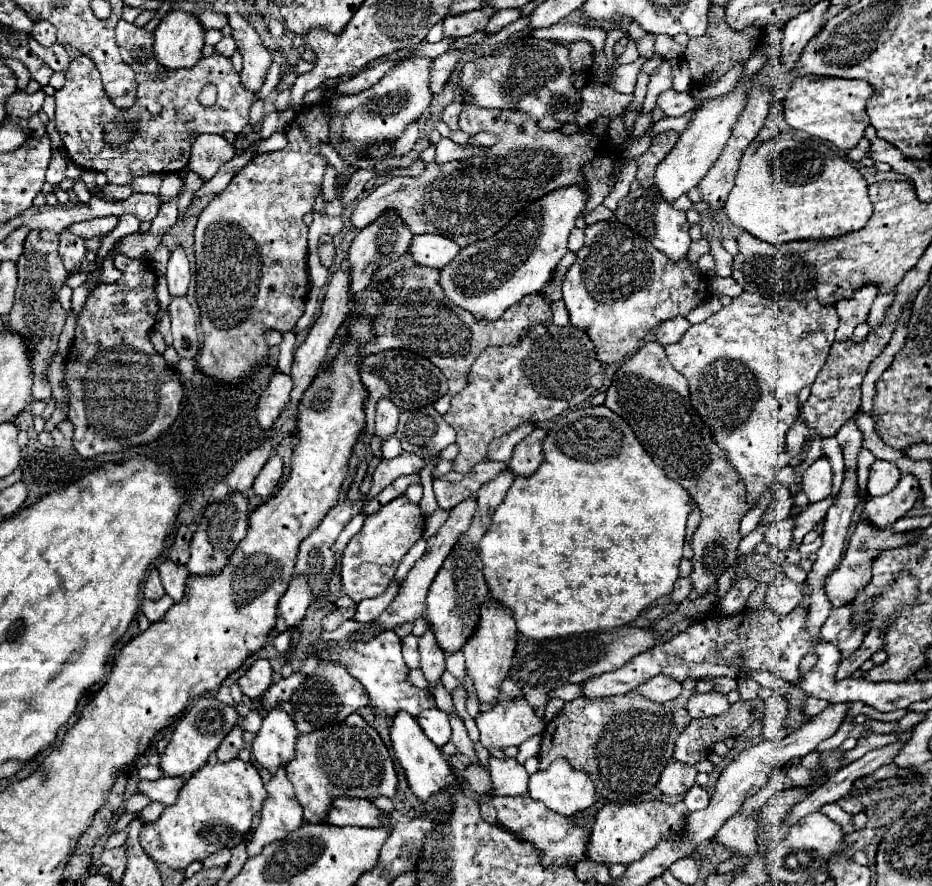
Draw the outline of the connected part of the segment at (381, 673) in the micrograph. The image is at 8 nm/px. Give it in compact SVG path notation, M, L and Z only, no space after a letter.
M382 632L382 636L372 638L370 642L338 642L338 646L330 644L332 662L346 664L352 676L360 680L364 690L370 696L370 708L380 716L394 718L398 712L408 712L418 718L418 714L426 708L434 708L434 696L426 690L420 690L408 682L408 666L402 660L402 640L394 632Z

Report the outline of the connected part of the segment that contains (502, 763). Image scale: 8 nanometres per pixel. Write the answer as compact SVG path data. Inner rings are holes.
M488 758L488 770L494 782L496 796L522 796L526 794L528 774L516 758Z

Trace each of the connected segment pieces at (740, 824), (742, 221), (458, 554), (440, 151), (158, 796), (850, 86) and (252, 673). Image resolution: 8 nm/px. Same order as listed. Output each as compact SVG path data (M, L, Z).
M736 814L732 820L728 820L720 828L720 832L714 836L712 842L716 842L718 846L728 848L732 854L750 856L758 850L756 848L756 838L754 838L756 820L758 820L758 814L752 814L748 818Z
M768 140L760 144L750 144L742 158L740 170L736 174L736 184L728 194L724 210L732 224L740 226L758 240L782 246L794 240L830 240L856 230L862 230L872 216L872 202L868 198L868 184L862 174L842 156L826 158L818 156L814 150L814 140L810 148L796 140Z
M504 470L504 472L500 472L500 476L496 476L496 480L490 480L488 484L484 484L484 488L480 488L480 492L476 494L476 500L478 500L476 516L472 518L470 528L454 544L452 552L444 560L440 572L436 574L436 578L430 586L428 596L426 596L426 616L432 624L432 632L440 644L440 648L446 654L454 654L456 650L460 650L464 646L464 640L468 640L468 636L474 632L474 628L478 624L478 614L480 614L482 602L488 594L488 586L484 582L484 574L482 574L482 560L480 560L478 544L480 544L480 538L488 532L492 514L494 514L496 506L504 500L512 482L514 482L512 472Z
M442 138L436 144L436 162L442 164L442 162L450 162L450 160L462 160L462 158L468 158L468 156L476 156L480 152L486 152L486 148L466 150L460 144L454 144L450 138Z
M162 776L162 778L152 780L152 782L142 780L138 784L138 790L144 792L146 796L150 796L150 800L162 802L164 806L170 806L170 804L176 802L176 798L178 798L184 784L186 784L186 778L182 778L182 776L174 776L174 778Z
M804 76L798 78L786 92L786 98L782 102L784 118L790 128L802 130L820 140L828 140L840 150L850 150L864 138L864 130L870 124L868 114L864 112L864 106L870 100L870 96L872 86L864 80Z
M260 658L252 664L252 668L238 680L242 692L250 698L250 700L256 700L260 698L270 686L272 686L272 668L270 668L270 662Z

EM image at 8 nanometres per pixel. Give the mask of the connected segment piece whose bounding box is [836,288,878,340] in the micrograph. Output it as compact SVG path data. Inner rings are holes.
M860 288L860 292L852 296L852 300L842 300L840 304L836 304L836 310L840 316L836 340L852 338L852 330L868 318L868 312L876 294L878 294L878 288Z

